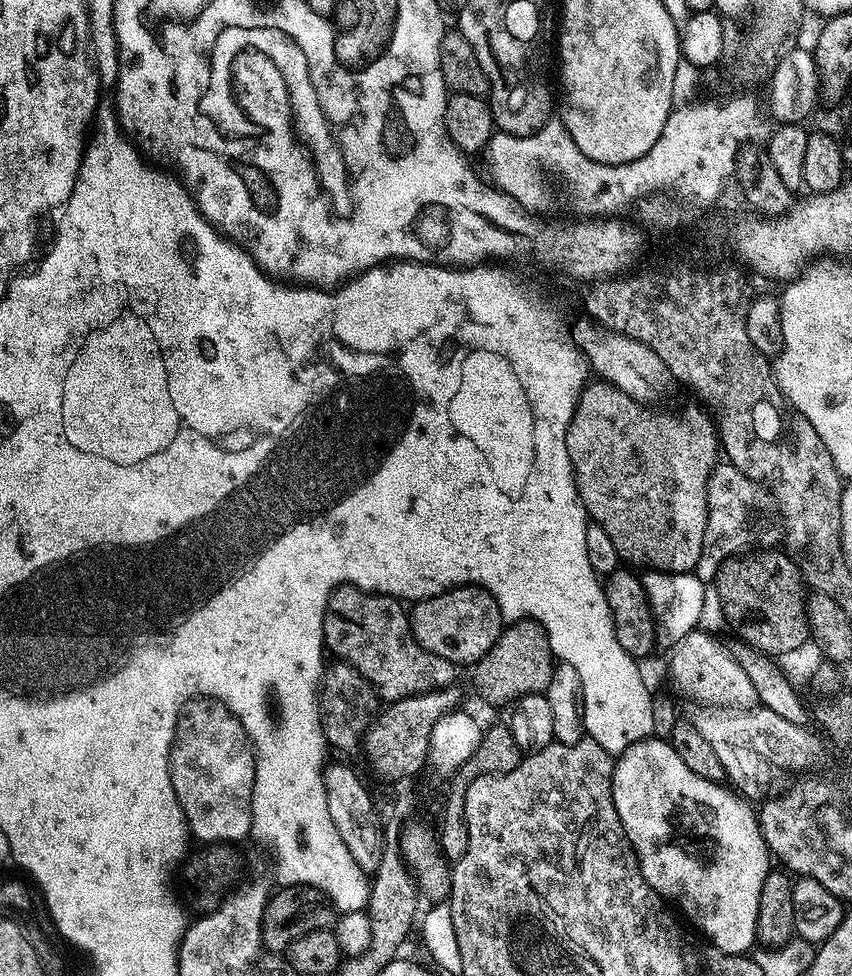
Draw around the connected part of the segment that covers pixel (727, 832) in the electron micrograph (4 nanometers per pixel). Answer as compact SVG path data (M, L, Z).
M649 738L638 742L634 746L630 746L624 752L621 752L619 756L615 757L612 770L614 806L618 810L618 818L622 822L624 832L628 835L632 849L636 851L636 860L640 863L640 873L646 878L646 882L658 895L663 896L665 901L671 902L677 909L680 907L712 939L709 940L711 947L722 950L726 954L739 956L747 953L749 951L748 947L751 944L755 945L757 943L756 923L758 922L758 898L762 894L762 882L766 882L770 871L770 865L768 865L770 853L768 844L764 840L764 835L760 832L757 809L755 807L751 808L742 797L735 796L735 794L740 794L733 791L731 787L728 787L728 789L723 788L724 786L723 783L715 780L707 780L698 774L694 774L694 770L690 770L690 766L686 766L686 762L682 762L682 758L678 758L678 754L672 748L671 743L664 738Z

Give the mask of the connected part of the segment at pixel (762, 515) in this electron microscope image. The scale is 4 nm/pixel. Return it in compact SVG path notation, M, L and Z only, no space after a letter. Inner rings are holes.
M717 463L708 479L708 517L695 576L705 582L715 581L717 570L728 557L743 553L749 546L759 545L756 543L772 528L772 516L774 520L774 501L765 489L746 478L746 474L733 464Z

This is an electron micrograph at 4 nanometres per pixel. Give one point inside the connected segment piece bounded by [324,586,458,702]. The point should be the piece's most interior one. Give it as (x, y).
(372, 633)

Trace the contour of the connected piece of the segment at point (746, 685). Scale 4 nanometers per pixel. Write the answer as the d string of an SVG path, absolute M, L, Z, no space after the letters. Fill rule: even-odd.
M697 630L686 634L686 638L682 638L682 642L678 642L670 649L668 660L668 672L672 675L672 684L685 696L688 700L700 704L696 706L707 706L712 710L752 710L757 707L754 685L746 676L746 673L738 662L733 653L727 648L724 649L714 637L708 632Z

